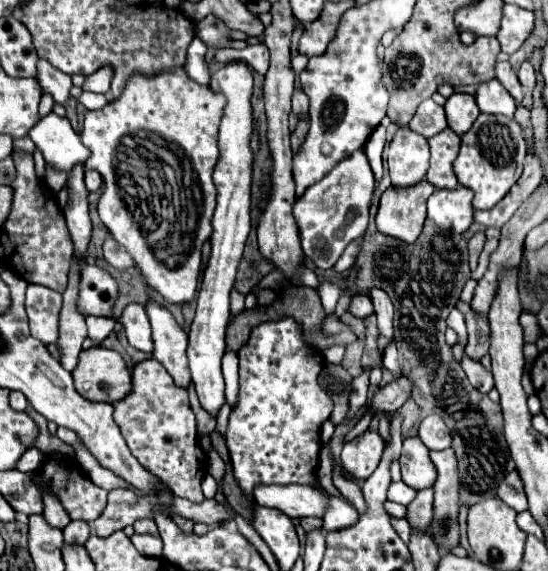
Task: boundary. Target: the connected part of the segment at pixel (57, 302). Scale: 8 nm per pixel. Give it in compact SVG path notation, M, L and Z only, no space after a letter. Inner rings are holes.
M37 284L27 287L27 317L33 337L43 341L45 345L59 341L59 313L61 313L63 297L55 291Z

